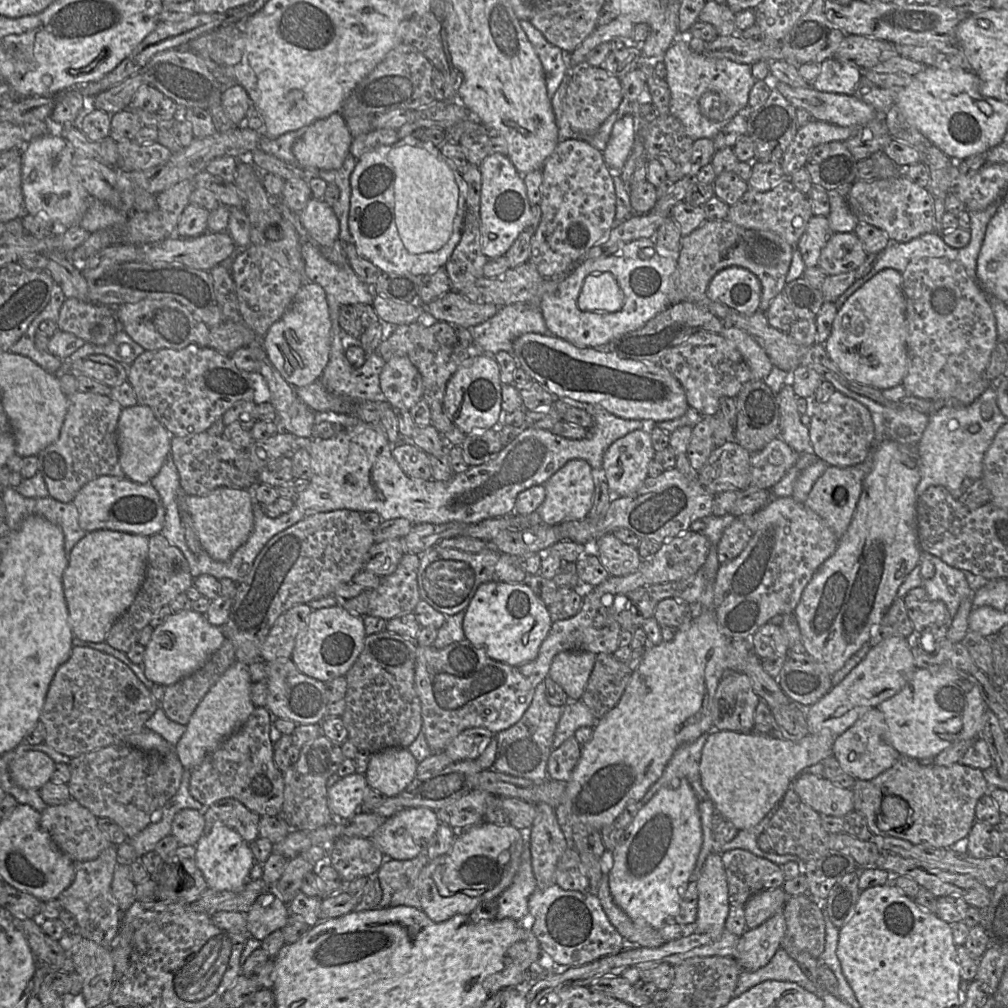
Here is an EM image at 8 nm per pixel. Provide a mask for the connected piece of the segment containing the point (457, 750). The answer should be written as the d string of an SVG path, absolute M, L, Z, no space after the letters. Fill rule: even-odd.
M486 728L466 729L446 746L443 753L453 762L476 760L495 735Z

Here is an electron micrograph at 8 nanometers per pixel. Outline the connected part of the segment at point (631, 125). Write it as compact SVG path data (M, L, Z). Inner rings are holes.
M631 114L622 115L613 125L603 159L612 178L619 176L635 141L635 121Z

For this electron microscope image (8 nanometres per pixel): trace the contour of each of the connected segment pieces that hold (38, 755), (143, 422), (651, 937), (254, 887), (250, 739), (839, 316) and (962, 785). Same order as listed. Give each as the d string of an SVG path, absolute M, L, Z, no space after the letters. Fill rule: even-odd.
M27 751L9 764L14 784L24 789L40 789L51 780L55 762L42 751Z
M147 406L122 408L117 423L118 460L125 477L135 483L148 483L170 456L171 434Z
M603 861L603 875L597 890L597 896L609 921L624 938L627 945L644 948L658 948L665 941L659 930L649 926L643 918L630 918L614 901L609 888L611 862Z
M262 878L249 881L239 892L217 891L208 887L190 906L210 916L223 911L246 914L257 897L269 889Z
M255 707L237 732L225 739L215 751L191 770L190 794L205 808L218 800L232 798L260 816L277 816L280 813L284 801L284 780L282 772L273 761L274 749L270 740L270 726L274 719L266 707Z
M883 269L856 290L837 311L825 348L848 380L880 390L901 384L907 370L907 321L901 273Z
M901 755L895 764L871 780L856 780L851 789L854 794L854 810L862 814L872 835L893 837L909 841L916 846L949 848L967 838L975 822L977 801L989 793L982 771L961 763L939 766L921 764L917 759ZM893 795L904 799L909 805L904 831L882 831L877 823L884 796Z

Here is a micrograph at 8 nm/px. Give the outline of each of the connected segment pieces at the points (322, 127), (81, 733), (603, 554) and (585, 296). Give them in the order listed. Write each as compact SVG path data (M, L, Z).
M333 113L307 126L292 151L297 164L305 171L336 170L350 154L352 139L344 117Z
M73 646L69 659L54 674L39 720L46 729L44 744L74 758L106 746L124 744L128 736L144 727L157 708L158 702L150 690L123 662L93 648Z
M612 533L597 540L597 557L609 575L615 577L634 573L642 562L637 549L622 543Z
M594 272L582 285L577 305L582 311L616 312L624 304L624 294L610 272Z

